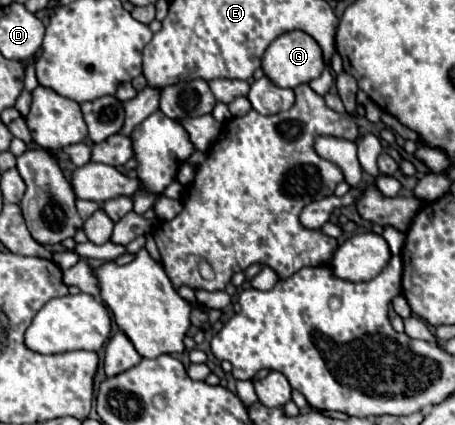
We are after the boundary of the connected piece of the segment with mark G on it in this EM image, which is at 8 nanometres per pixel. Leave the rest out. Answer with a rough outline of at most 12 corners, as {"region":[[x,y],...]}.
{"region":[[304,31],[274,39],[264,75],[294,89],[322,75],[320,45]]}

